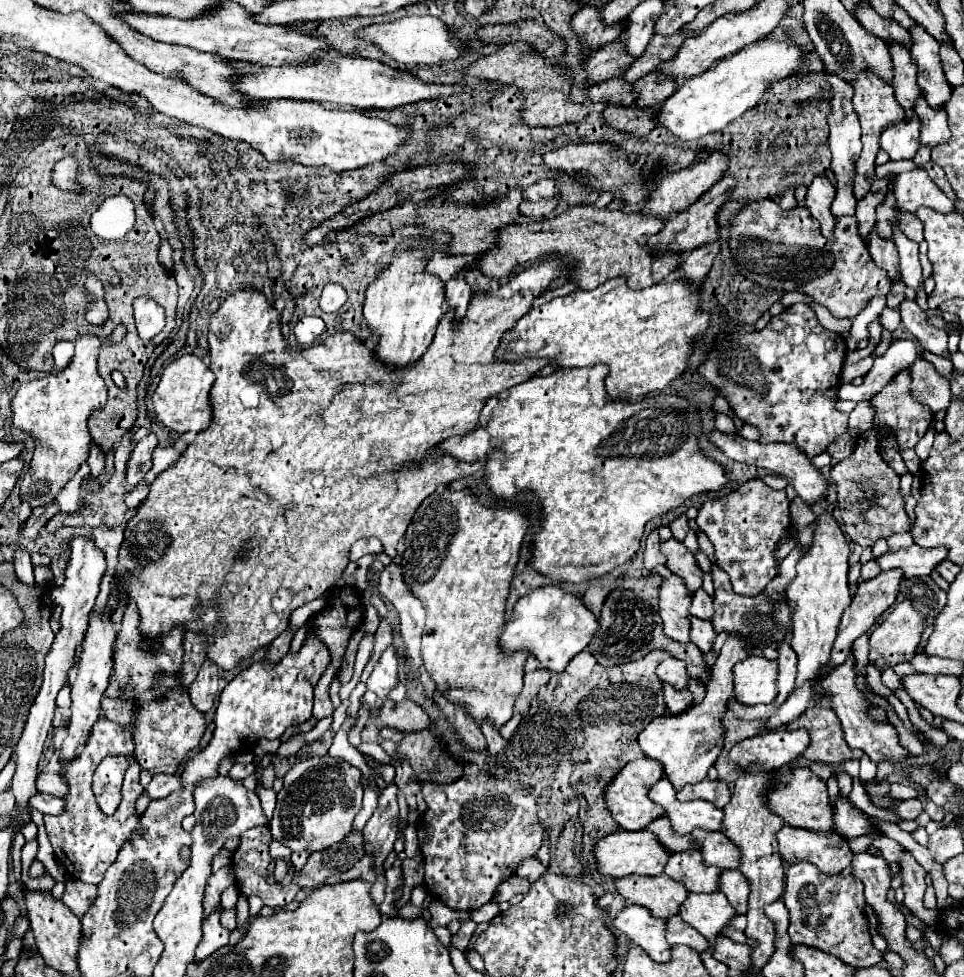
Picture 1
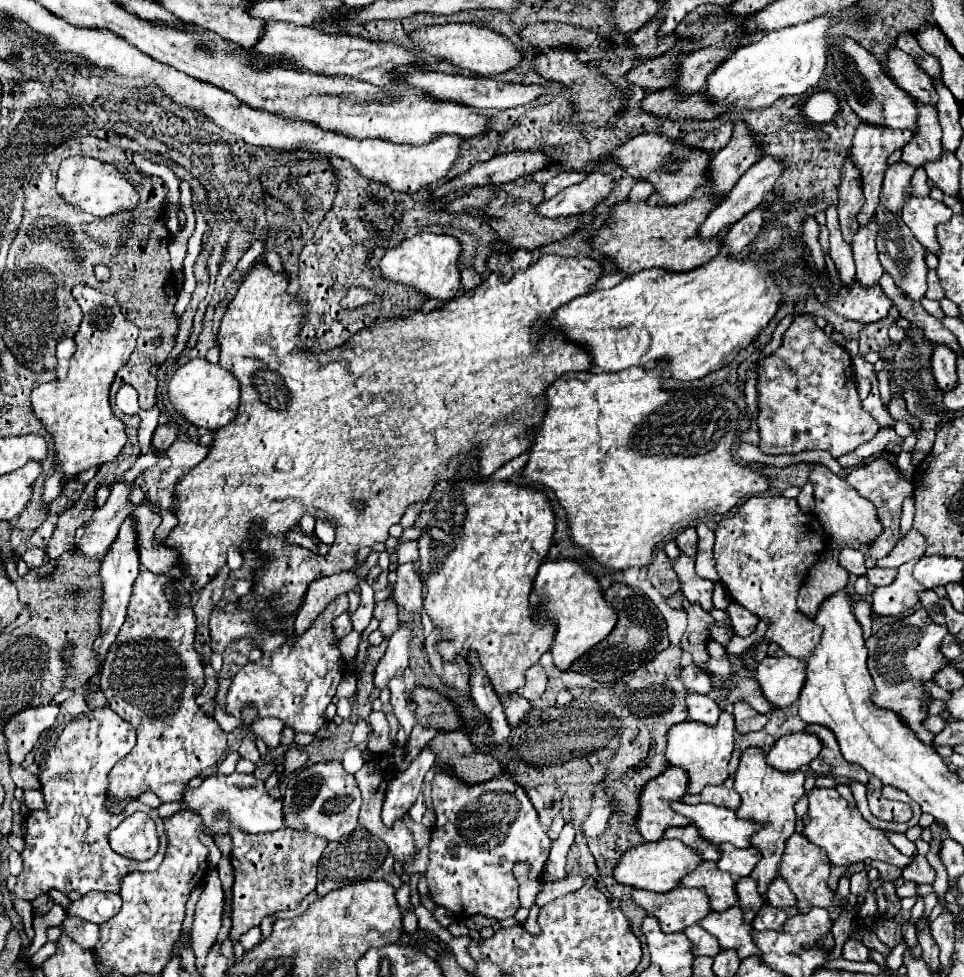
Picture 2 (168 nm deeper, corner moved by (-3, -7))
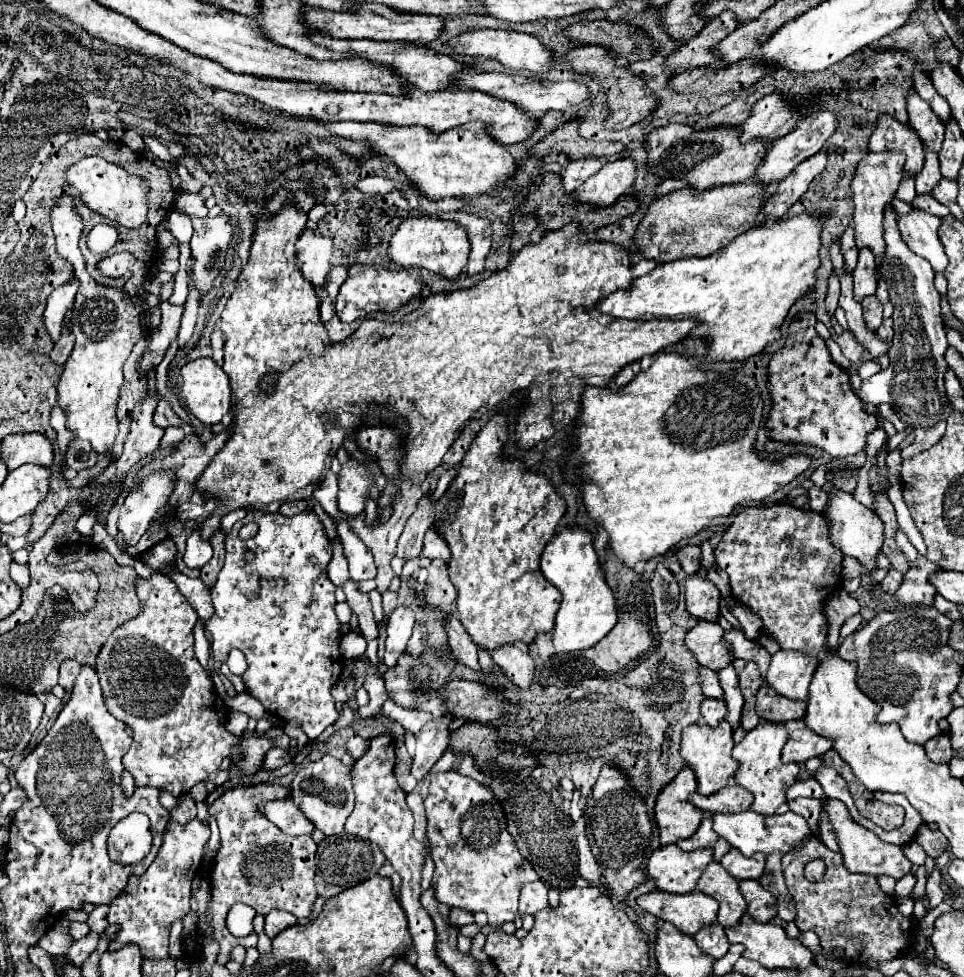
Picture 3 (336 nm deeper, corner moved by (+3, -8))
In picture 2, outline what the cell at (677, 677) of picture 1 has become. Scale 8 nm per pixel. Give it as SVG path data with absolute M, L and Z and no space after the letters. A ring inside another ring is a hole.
M686 666L686 668L682 668L680 680L684 682L684 686L686 686L690 692L708 694L708 692L712 690L710 676L708 676L702 668L698 668L698 666Z

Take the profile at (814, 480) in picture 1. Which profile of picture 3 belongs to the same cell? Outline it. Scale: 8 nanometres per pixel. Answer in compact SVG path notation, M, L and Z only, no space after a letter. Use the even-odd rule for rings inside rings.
M826 483L822 487L822 491L828 495L828 503L826 503L826 509L822 511L822 515L830 521L830 539L832 539L834 547L838 547L844 555L850 555L850 557L856 557L862 561L862 565L864 565L862 587L872 589L874 583L868 579L868 573L872 569L876 569L874 559L882 547L882 521L878 519L878 515L872 509L858 503L850 493L836 489L832 483Z

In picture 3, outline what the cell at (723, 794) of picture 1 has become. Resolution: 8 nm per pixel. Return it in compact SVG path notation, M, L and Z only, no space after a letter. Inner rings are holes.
M730 785L720 789L714 795L698 795L692 793L688 799L694 807L708 811L708 813L738 813L738 811L746 811L752 803L752 795L742 791L742 787L738 785Z

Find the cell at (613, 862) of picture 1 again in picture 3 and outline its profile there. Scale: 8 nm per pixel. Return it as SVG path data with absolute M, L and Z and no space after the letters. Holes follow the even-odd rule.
M664 845L650 855L646 875L656 883L658 891L690 893L696 889L698 875L710 861L710 849L696 849L686 853L676 845Z

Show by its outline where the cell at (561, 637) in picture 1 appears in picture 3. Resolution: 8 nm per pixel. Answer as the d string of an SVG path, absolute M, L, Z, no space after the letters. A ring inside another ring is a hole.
M562 527L546 545L540 563L542 575L562 593L562 605L554 625L554 653L570 653L594 647L616 625L616 601L604 581L604 571L592 547L592 535L580 527Z

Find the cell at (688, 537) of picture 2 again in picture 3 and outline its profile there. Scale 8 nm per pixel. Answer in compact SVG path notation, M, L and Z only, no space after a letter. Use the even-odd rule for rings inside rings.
M684 545L676 551L676 557L682 565L682 569L690 575L690 573L696 573L700 569L700 547L696 545Z

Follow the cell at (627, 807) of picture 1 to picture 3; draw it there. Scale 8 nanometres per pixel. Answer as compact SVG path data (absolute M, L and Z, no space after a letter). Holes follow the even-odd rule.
M684 767L656 799L654 815L660 831L660 845L676 843L678 839L690 837L702 821L702 811L688 803L688 795L696 791L694 773Z

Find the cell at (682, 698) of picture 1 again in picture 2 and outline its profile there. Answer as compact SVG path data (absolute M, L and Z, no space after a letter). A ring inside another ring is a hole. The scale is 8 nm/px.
M688 694L688 710L690 710L690 720L700 720L704 724L716 724L722 712L712 696L702 696L702 694Z

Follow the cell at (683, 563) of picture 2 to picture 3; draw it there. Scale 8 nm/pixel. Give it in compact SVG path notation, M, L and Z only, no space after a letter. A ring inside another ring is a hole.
M694 573L686 577L684 593L686 593L686 611L690 615L706 621L718 621L720 591L714 587L714 583L710 583L700 573Z

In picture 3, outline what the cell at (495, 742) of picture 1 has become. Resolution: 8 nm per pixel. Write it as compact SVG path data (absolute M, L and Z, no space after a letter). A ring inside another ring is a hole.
M452 615L452 619L446 619L446 631L448 631L448 639L450 639L450 653L452 657L474 669L474 671L480 671L480 665L478 665L478 647L472 643L470 635L466 635L466 629L462 627L462 623L458 623L458 619Z

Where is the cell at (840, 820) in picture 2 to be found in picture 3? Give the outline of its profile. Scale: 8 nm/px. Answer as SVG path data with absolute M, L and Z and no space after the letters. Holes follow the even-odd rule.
M824 799L824 813L828 815L828 821L832 825L832 831L836 835L838 847L840 847L844 867L848 871L852 871L852 873L870 873L870 875L890 875L898 881L900 877L904 877L912 869L912 863L904 857L904 853L898 845L882 843L878 839L878 835L874 835L866 827L860 827L858 823L854 823L854 819L850 817L850 813L848 813L848 809L842 801Z

